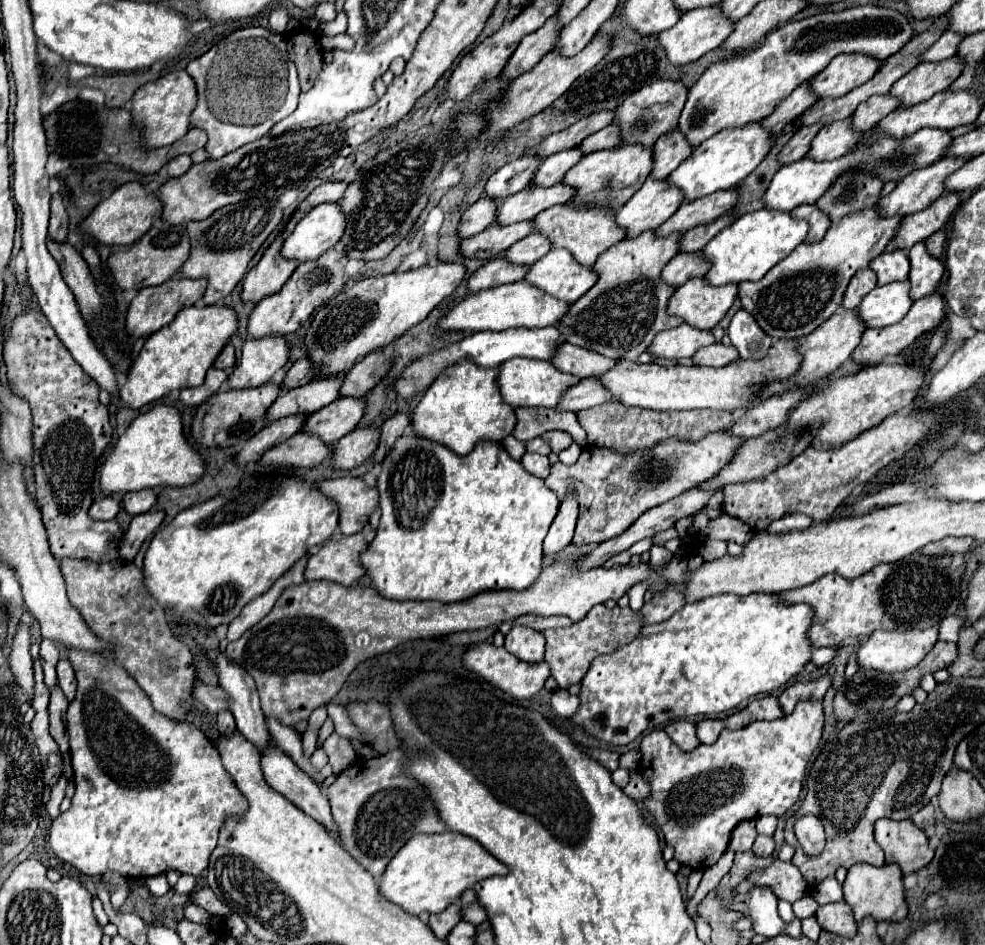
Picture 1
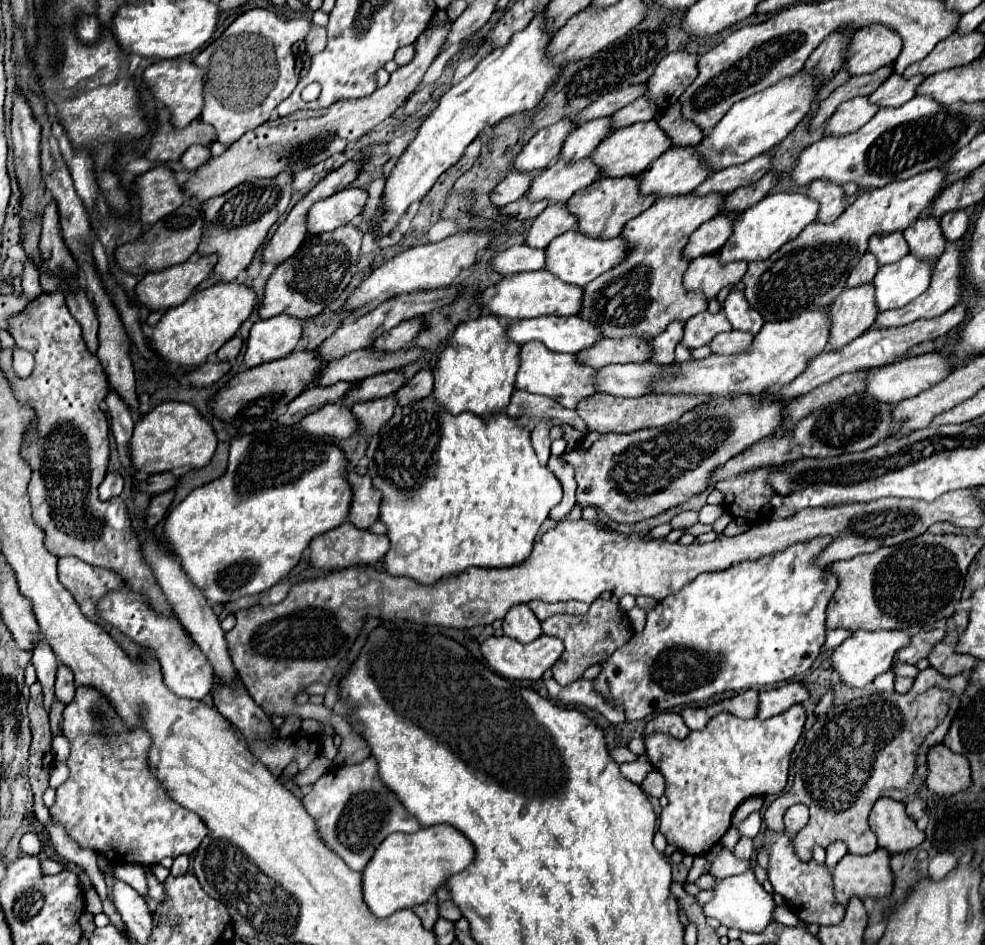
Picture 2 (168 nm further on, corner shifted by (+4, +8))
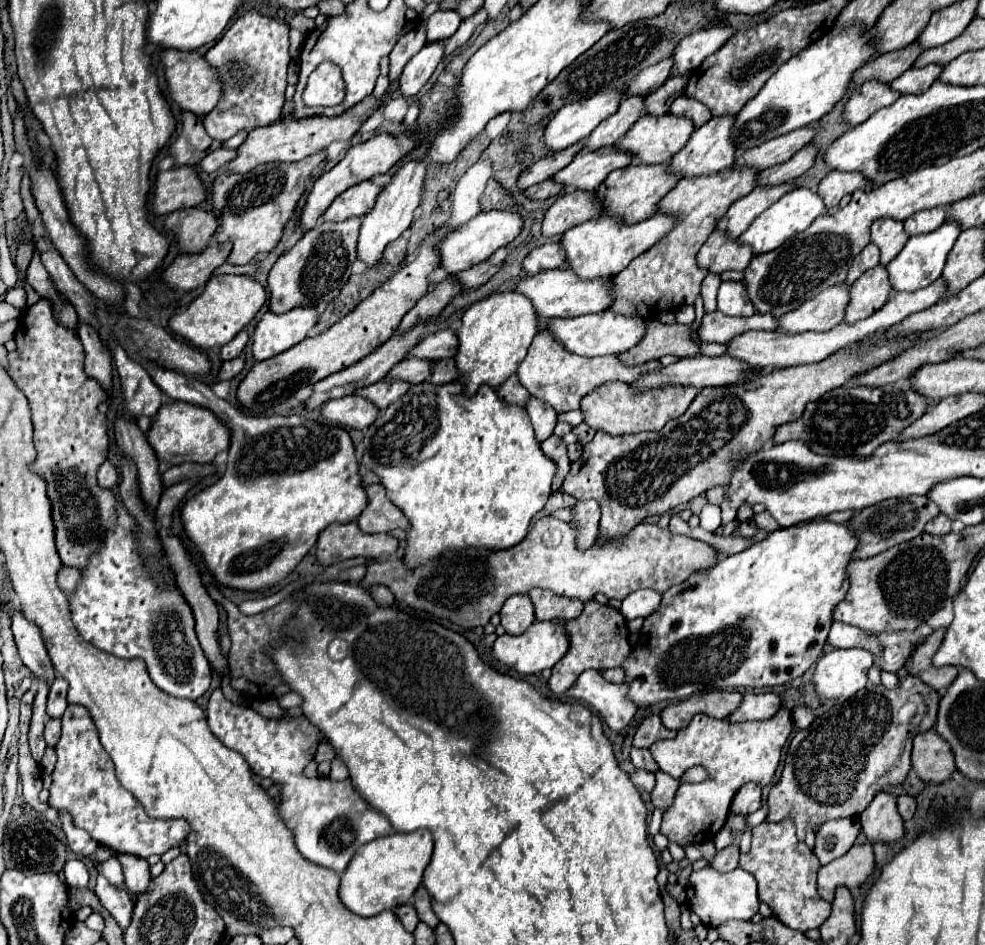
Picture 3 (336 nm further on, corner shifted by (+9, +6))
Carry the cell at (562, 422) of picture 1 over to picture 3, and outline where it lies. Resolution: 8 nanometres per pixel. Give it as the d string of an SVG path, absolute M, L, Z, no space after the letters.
M512 374L510 380L506 380L502 384L502 388L498 390L498 396L504 400L504 402L510 402L510 404L520 404L520 406L526 406L526 400L528 400L528 390L520 384L518 376Z

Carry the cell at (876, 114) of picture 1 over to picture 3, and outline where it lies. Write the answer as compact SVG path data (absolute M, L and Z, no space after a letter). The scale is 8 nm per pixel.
M928 64L924 68L910 68L906 74L890 82L890 86L900 94L922 94L926 92L926 88L930 88L932 82L938 80L942 70L944 66L938 64Z

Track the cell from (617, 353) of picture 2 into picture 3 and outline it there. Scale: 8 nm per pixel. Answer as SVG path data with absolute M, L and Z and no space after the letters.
M650 320L646 336L630 350L620 356L624 364L638 366L648 360L662 358L666 354L678 356L678 358L694 358L700 356L700 342L694 342L692 332L698 332L698 328L692 328L692 324L662 324L660 320Z

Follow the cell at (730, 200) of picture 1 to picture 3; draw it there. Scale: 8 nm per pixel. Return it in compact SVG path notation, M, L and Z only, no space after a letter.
M802 126L798 130L792 130L788 134L776 136L772 140L762 142L760 146L750 148L748 152L744 152L742 156L736 158L734 166L746 164L746 166L752 166L752 168L758 168L758 170L766 170L774 164L782 164L782 162L790 160L798 150L808 146L814 136L816 136L814 126Z

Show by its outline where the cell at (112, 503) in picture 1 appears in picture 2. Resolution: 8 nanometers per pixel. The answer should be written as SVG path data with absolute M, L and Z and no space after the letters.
M111 472L105 476L105 480L99 484L99 498L101 500L111 500L119 496L123 490L123 478L117 472Z

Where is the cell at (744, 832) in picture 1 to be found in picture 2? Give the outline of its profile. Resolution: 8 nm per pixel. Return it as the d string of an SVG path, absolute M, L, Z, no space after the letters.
M749 798L749 800L745 800L745 802L735 810L731 824L733 824L733 826L739 826L739 824L741 824L741 822L751 814L751 812L759 810L761 804L763 804L763 798Z

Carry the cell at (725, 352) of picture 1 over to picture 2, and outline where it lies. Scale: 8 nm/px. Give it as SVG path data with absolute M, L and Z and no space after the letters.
M731 330L731 332L717 334L707 346L715 354L739 354L739 352L747 350L747 346L751 346L751 342L753 342L751 334L741 332L741 330Z

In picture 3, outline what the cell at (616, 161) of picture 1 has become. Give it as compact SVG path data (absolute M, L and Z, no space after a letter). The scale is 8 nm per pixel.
M646 114L630 128L630 132L616 146L632 152L636 156L636 162L660 164L660 162L668 162L678 152L678 148L682 148L682 144L686 144L690 140L694 128L696 128L694 122L690 118L684 118L684 116L674 116L674 114L652 116L652 114Z

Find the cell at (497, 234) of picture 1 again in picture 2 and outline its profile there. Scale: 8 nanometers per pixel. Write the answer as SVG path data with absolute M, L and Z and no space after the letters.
M515 200L511 204L507 204L505 208L501 208L501 214L507 214L507 216L513 216L517 220L533 220L537 218L545 208L547 208L549 202L527 202L527 200Z

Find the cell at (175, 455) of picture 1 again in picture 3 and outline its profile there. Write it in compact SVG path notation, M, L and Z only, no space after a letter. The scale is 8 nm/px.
M174 402L158 410L158 416L148 430L148 440L160 462L166 460L172 464L182 464L182 462L208 464L214 460L218 452L228 450L230 430L224 422L216 418L212 410L206 410L202 406L194 406L188 402Z

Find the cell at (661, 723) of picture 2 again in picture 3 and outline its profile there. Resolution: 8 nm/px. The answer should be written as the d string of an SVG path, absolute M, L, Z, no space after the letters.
M648 716L642 720L642 724L638 726L638 730L634 734L634 746L636 748L650 748L656 740L674 738L674 736L676 736L676 730L664 728L664 724L660 722L660 716Z

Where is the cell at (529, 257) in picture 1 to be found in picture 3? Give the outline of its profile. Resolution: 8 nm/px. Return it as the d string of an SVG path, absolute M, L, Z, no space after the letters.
M574 190L570 194L560 196L550 210L546 212L544 224L542 224L542 234L544 236L556 236L556 234L564 234L566 230L596 218L598 214L602 214L604 206L600 202L600 198L596 196L596 192L580 192Z

